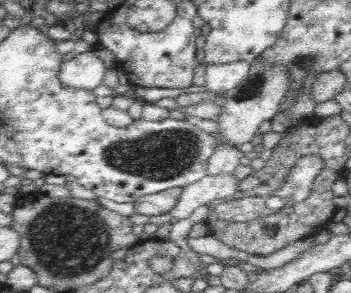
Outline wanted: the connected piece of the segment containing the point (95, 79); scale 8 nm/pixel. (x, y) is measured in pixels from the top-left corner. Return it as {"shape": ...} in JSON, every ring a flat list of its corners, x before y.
{"shape":[[93,50,77,55,73,60,63,62,59,79,65,86,95,90,103,83,107,66]]}

